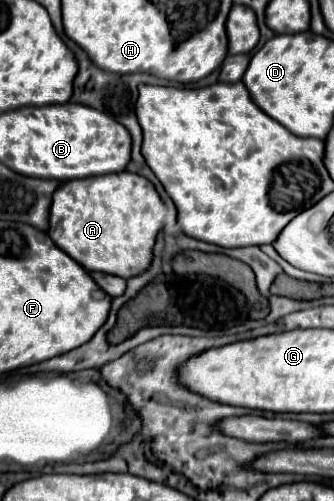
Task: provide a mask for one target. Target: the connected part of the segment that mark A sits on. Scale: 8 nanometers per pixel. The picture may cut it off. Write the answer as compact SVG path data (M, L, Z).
M121 171L121 173L95 175L87 179L71 179L61 183L57 187L57 193L53 193L53 201L49 207L49 237L59 245L59 249L63 249L87 271L101 271L129 279L143 273L149 267L155 237L163 227L165 215L167 209L159 193L155 191L153 183L141 175Z

